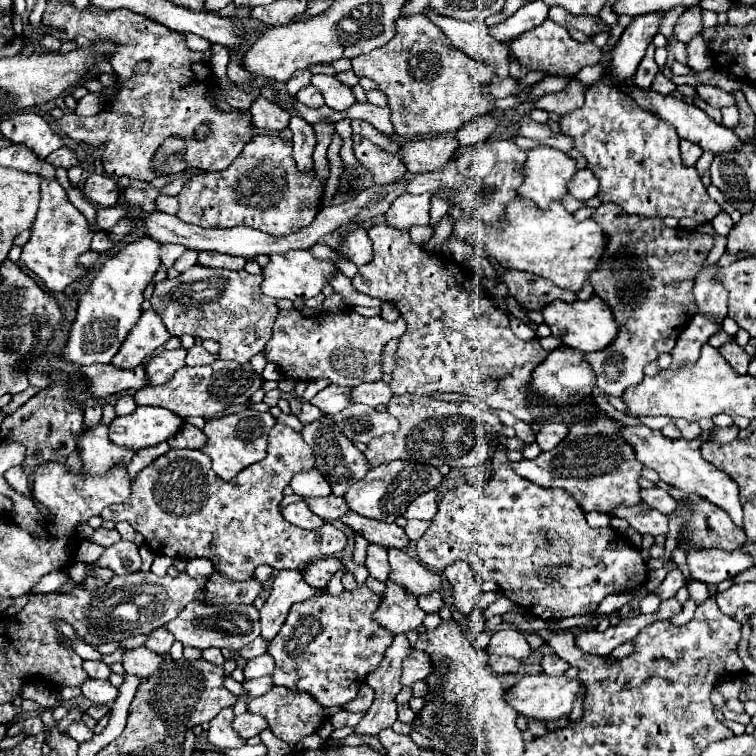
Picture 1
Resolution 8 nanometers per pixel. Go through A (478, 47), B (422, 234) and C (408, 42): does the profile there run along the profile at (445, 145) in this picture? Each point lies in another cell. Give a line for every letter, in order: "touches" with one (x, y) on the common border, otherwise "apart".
A: apart
B: apart
C: touches (428, 136)

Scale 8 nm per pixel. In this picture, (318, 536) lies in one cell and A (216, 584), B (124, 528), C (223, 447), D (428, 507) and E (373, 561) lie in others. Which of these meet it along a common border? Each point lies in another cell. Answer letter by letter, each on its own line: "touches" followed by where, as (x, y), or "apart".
A: touches (232, 579)
B: touches (133, 529)
C: touches (242, 469)
D: apart
E: apart

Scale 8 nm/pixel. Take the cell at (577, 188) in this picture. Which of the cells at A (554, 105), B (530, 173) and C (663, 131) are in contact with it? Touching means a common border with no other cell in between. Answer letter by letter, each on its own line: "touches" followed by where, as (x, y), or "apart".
A: apart
B: touches (570, 180)
C: touches (595, 177)

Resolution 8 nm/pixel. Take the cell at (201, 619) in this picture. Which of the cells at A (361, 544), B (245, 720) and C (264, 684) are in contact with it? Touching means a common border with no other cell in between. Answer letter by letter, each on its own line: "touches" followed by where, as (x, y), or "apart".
A: apart
B: apart
C: apart

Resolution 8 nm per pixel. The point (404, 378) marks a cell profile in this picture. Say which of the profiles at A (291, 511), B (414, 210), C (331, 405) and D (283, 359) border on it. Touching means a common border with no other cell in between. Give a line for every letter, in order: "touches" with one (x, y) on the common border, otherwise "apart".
A: apart
B: touches (393, 225)
C: apart
D: touches (404, 326)

